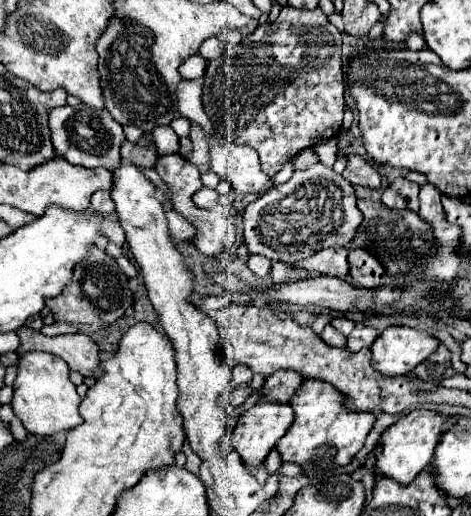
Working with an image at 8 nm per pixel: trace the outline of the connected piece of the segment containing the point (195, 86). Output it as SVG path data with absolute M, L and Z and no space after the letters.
M183 79L179 85L177 85L177 105L179 105L179 113L189 119L189 121L195 121L199 123L205 133L211 133L213 131L213 125L207 117L207 113L203 111L203 103L201 103L201 83L199 81L193 81L193 79Z

